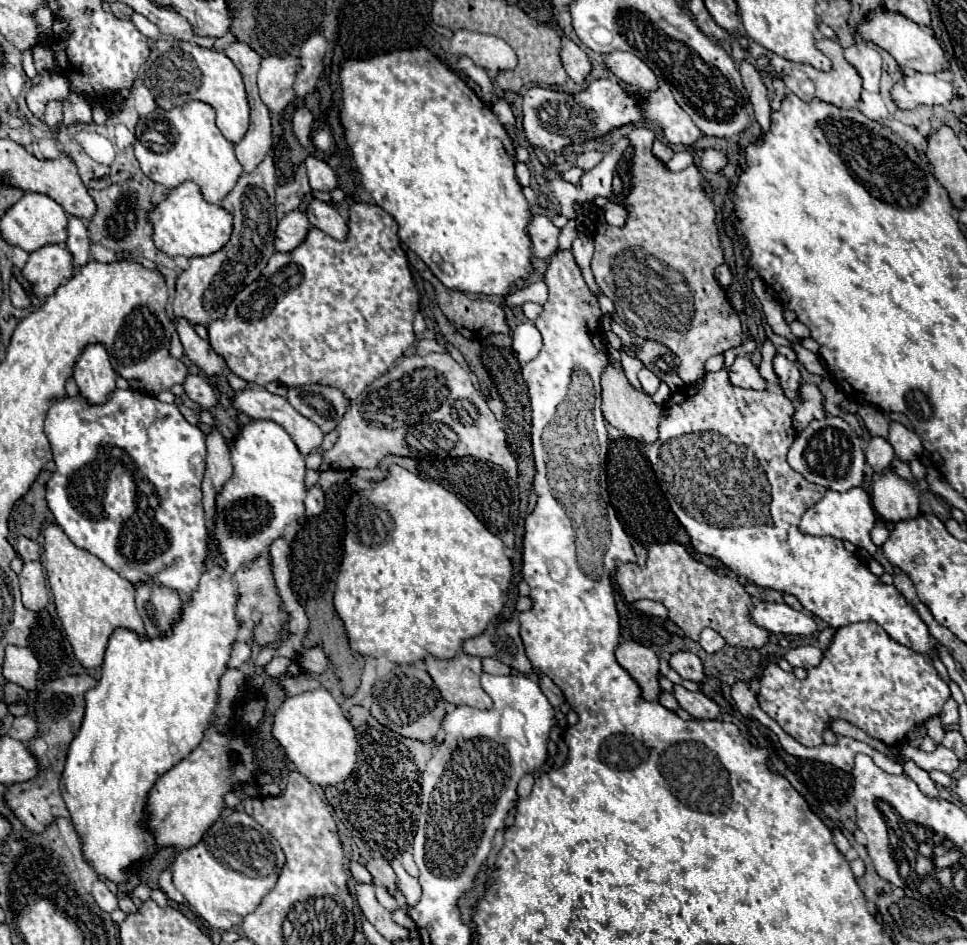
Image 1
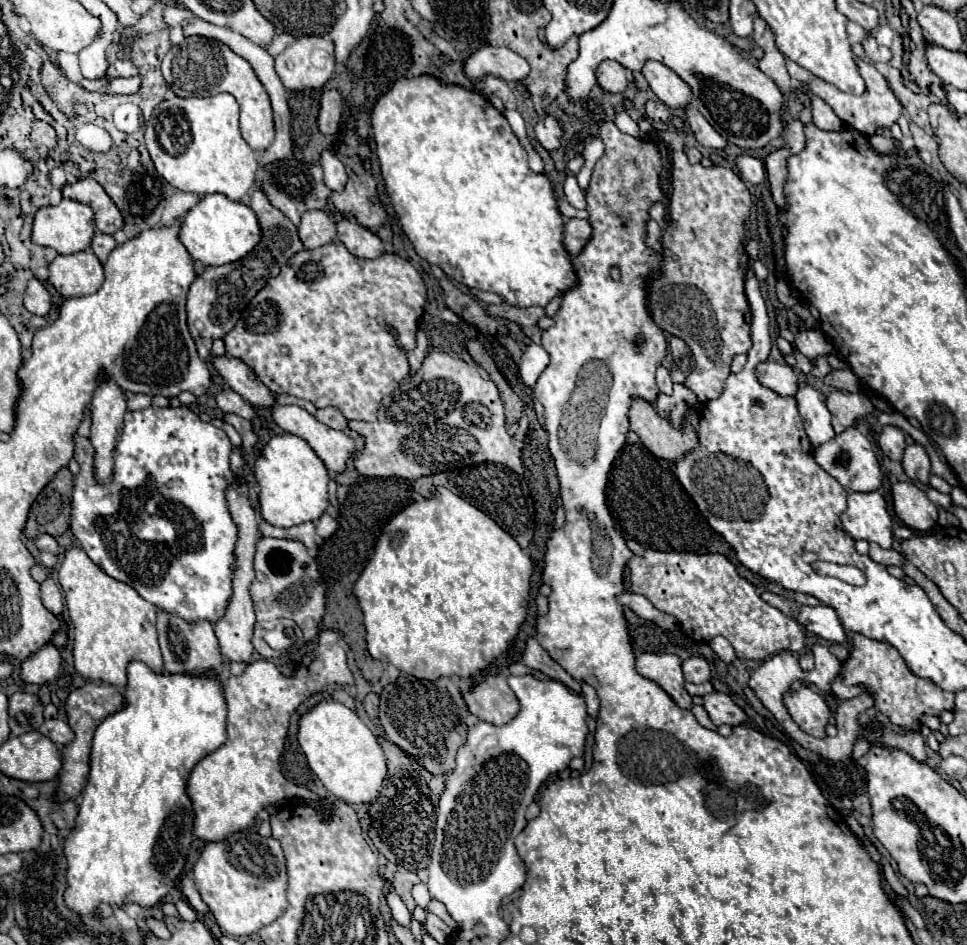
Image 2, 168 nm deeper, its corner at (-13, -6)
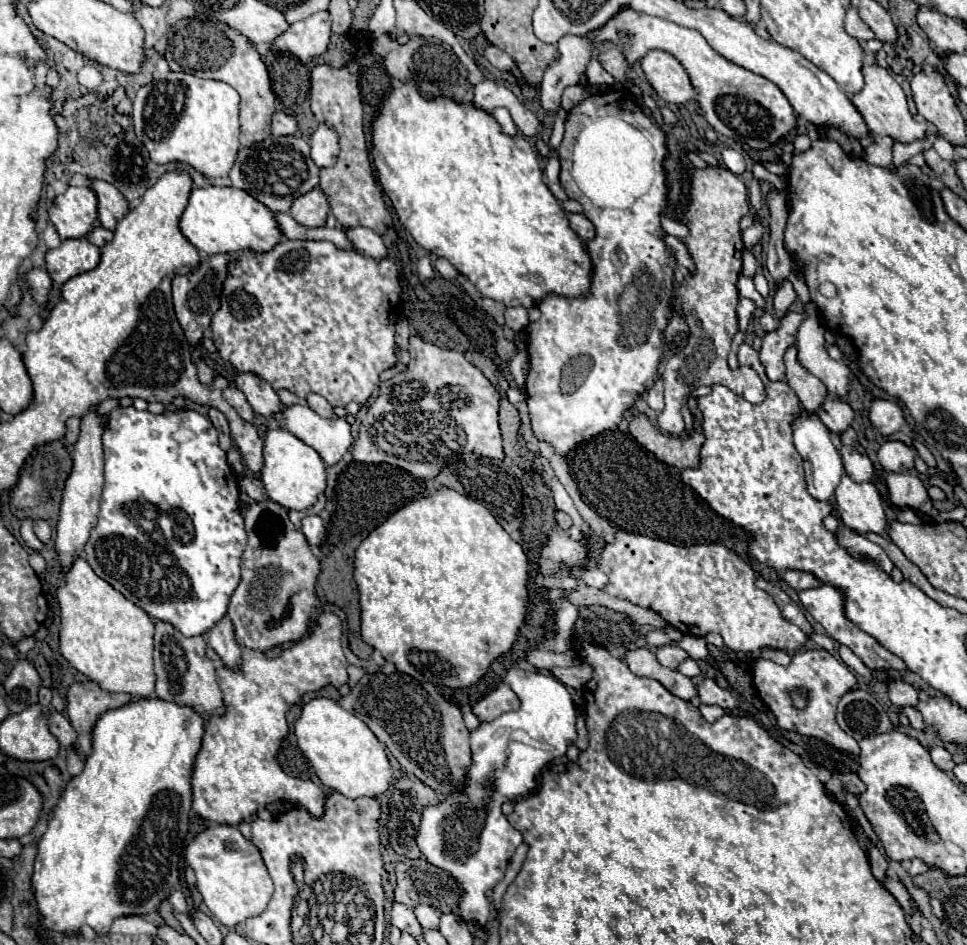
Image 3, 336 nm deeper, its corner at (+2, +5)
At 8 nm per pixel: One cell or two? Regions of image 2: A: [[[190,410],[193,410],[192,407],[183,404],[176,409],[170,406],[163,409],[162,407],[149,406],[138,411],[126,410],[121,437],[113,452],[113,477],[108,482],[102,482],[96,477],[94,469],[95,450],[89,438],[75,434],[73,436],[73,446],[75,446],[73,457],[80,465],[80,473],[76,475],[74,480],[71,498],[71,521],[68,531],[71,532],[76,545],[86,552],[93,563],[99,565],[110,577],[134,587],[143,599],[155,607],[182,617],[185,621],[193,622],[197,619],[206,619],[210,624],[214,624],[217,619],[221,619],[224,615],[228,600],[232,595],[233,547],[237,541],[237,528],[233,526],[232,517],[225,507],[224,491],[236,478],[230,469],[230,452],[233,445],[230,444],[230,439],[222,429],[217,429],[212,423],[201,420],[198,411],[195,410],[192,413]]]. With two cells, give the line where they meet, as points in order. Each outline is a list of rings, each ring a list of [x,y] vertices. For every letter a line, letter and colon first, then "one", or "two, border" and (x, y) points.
A: one

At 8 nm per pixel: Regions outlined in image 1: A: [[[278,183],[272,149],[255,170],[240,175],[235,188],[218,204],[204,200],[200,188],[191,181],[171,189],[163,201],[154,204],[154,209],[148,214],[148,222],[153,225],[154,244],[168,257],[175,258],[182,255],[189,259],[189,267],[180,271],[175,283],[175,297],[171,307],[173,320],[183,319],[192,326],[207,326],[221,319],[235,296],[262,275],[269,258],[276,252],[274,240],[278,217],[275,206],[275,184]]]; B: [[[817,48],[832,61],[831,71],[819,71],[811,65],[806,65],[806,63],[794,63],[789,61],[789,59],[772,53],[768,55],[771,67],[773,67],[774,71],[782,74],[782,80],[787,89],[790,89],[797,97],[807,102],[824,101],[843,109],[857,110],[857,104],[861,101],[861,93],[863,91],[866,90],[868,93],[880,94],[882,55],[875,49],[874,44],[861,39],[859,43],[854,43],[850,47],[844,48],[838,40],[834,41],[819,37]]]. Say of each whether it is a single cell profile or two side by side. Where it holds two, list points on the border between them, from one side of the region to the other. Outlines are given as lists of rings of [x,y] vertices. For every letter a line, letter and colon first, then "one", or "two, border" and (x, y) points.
A: two, border (217, 204), (232, 217), (232, 229), (228, 240), (210, 254), (192, 256), (189, 259)
B: two, border (844, 48), (844, 58), (858, 73), (864, 90)

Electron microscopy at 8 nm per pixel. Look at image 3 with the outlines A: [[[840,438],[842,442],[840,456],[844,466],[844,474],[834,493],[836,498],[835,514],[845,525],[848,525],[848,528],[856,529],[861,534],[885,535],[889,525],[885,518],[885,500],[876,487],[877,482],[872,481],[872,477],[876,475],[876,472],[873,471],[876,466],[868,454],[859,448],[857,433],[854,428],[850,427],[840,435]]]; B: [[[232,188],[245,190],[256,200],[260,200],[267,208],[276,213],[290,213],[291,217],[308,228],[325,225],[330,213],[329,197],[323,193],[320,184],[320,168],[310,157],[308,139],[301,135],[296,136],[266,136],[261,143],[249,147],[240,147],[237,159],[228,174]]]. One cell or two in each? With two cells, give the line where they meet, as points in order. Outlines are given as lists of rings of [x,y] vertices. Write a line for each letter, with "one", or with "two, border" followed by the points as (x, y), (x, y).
A: two, border (844, 473), (846, 472), (856, 481), (871, 481)
B: two, border (318, 186), (316, 185), (299, 195), (292, 202), (289, 208), (290, 212)

